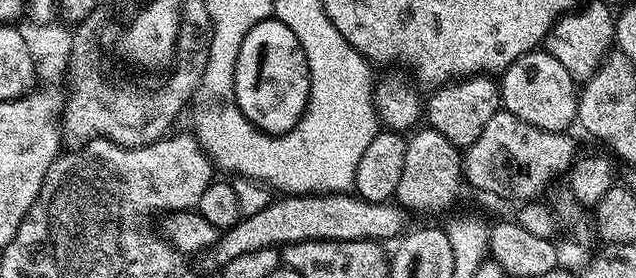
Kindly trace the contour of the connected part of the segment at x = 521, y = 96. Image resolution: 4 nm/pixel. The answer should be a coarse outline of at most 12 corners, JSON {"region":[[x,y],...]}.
{"region":[[544,49],[500,76],[504,110],[566,133],[579,84]]}

